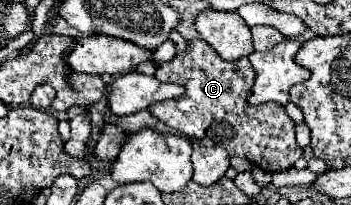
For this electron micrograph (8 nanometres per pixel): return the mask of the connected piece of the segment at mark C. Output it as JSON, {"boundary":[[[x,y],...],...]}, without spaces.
{"boundary":[[[189,39],[185,53],[175,55],[167,63],[159,63],[155,77],[163,83],[185,85],[185,95],[179,99],[159,101],[149,111],[165,121],[171,129],[181,131],[187,137],[209,137],[227,149],[229,157],[245,157],[263,171],[277,173],[287,171],[303,155],[303,149],[295,139],[295,121],[287,115],[279,103],[249,105],[249,89],[255,81],[255,69],[247,57],[237,61],[221,61],[209,45],[201,39]]]}

